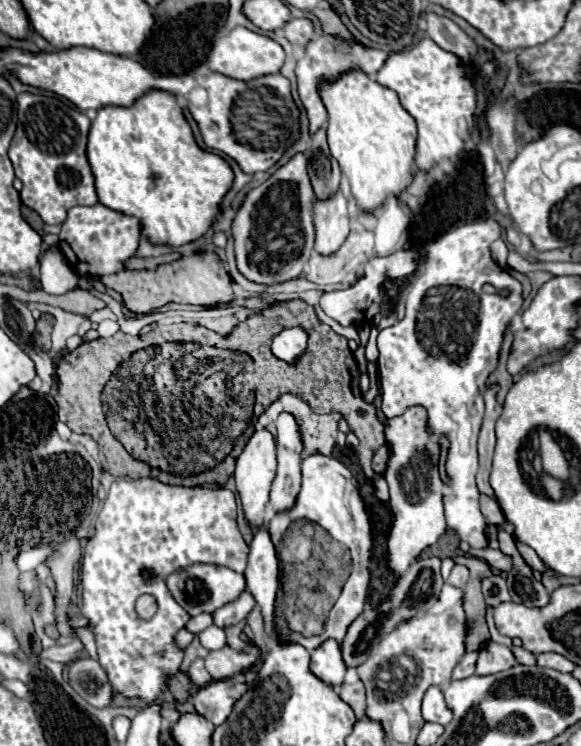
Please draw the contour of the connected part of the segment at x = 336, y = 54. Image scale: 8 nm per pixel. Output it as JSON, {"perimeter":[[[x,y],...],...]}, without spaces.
{"perimeter":[[[320,35],[320,37],[312,39],[306,45],[306,57],[302,61],[298,61],[298,65],[296,65],[298,95],[300,95],[300,101],[302,101],[306,115],[308,115],[308,123],[310,123],[308,131],[314,135],[324,125],[324,121],[328,119],[328,113],[326,113],[326,109],[320,101],[320,95],[318,95],[318,81],[320,79],[334,79],[340,73],[346,73],[354,67],[360,67],[368,75],[376,75],[382,69],[382,65],[386,63],[386,59],[388,59],[388,53],[382,49],[370,49],[370,47],[354,45],[354,43],[342,41],[342,39],[332,37],[332,35]]]}

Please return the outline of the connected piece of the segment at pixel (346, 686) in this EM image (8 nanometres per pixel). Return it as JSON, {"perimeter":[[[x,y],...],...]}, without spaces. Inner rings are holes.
{"perimeter":[[[356,679],[356,681],[344,681],[340,685],[338,693],[354,709],[354,713],[358,717],[364,715],[364,711],[366,711],[366,689],[364,689],[364,683],[360,679]]]}

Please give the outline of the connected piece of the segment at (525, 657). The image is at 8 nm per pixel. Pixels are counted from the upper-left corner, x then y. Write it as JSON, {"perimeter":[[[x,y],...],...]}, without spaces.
{"perimeter":[[[512,647],[512,653],[514,653],[514,657],[516,657],[522,665],[536,665],[536,657],[534,657],[530,651],[526,651],[524,647]]]}

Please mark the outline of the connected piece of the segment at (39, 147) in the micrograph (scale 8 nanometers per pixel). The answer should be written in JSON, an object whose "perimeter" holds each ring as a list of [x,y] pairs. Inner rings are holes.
{"perimeter":[[[18,95],[18,127],[10,147],[10,161],[14,165],[16,177],[24,183],[20,191],[20,199],[26,207],[36,211],[44,223],[62,223],[66,211],[74,205],[94,205],[98,203],[98,195],[94,189],[94,177],[86,159],[86,133],[90,127],[90,119],[78,111],[70,101],[56,95]]]}

